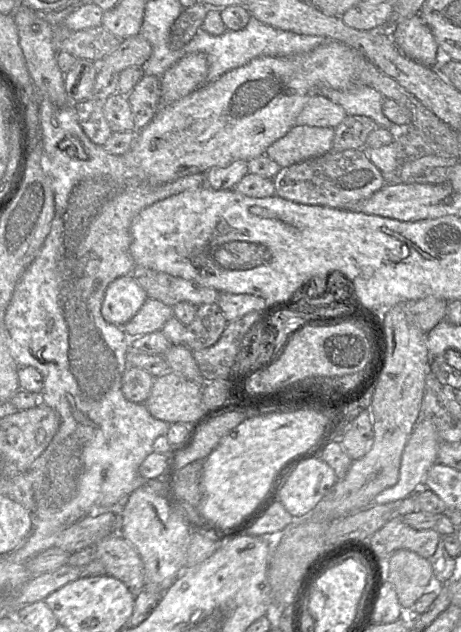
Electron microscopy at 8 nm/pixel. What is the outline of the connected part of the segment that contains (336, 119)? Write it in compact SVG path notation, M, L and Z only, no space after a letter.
M314 93L296 118L296 125L336 128L347 116L344 108L326 96Z

